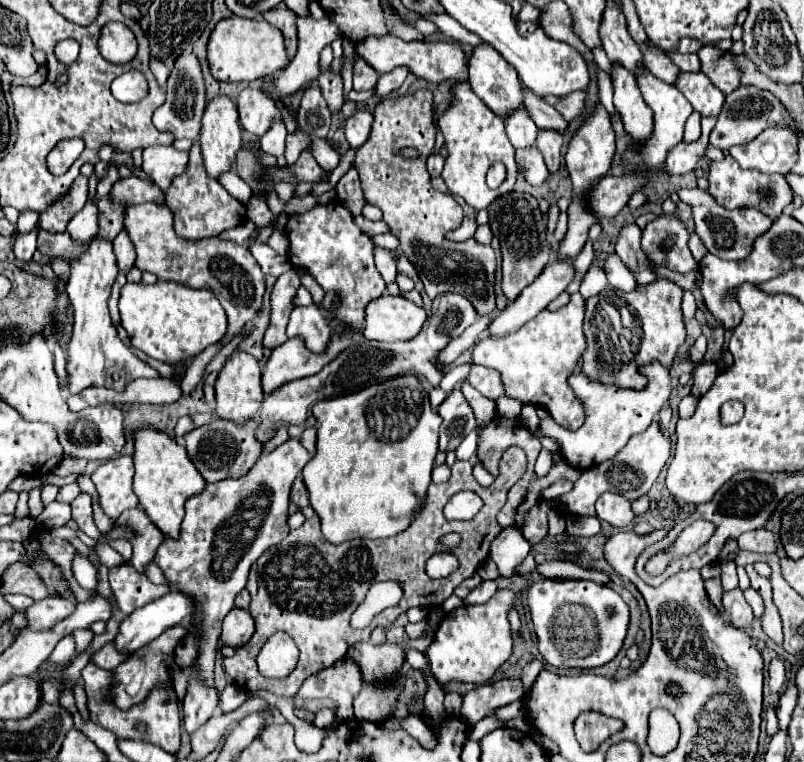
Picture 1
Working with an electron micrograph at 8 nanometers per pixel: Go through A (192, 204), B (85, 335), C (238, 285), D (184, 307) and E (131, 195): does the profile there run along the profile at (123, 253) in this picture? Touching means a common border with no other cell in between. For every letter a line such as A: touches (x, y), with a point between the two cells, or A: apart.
A: apart
B: touches (111, 286)
C: touches (132, 245)
D: touches (118, 304)
E: apart

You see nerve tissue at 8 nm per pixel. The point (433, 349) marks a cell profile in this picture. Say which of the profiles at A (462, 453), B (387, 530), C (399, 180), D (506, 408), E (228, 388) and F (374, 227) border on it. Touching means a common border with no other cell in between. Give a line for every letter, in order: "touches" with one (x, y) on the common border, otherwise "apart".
A: apart
B: touches (365, 387)
C: touches (463, 296)
D: apart
E: touches (261, 405)
F: apart

